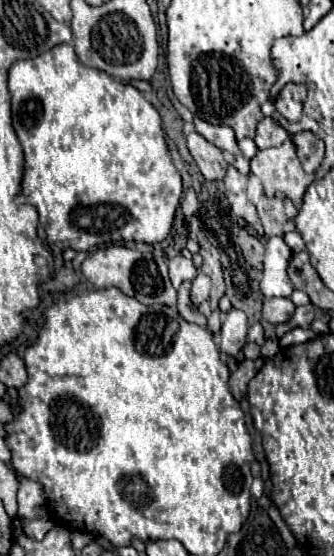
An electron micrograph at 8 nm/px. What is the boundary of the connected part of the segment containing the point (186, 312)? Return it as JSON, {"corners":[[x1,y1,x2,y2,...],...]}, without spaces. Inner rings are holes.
{"corners":[[191,281,187,283,181,283,179,287,179,299,177,299,177,311,183,315,183,319,187,319,189,323,197,323,201,327,207,325,207,319,197,311,197,307,189,301,189,287,191,287],[181,289,187,289,187,291,181,291]]}

